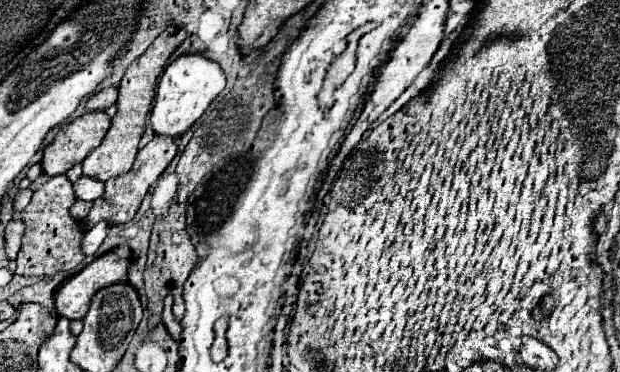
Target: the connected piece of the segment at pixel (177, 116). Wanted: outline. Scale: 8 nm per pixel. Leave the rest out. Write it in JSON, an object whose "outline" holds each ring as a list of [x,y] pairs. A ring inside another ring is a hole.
{"outline":[[[182,55],[176,61],[172,61],[164,71],[156,91],[156,101],[150,117],[154,133],[172,139],[184,135],[204,115],[208,105],[222,93],[224,85],[226,77],[220,65],[206,59],[204,55]]]}

